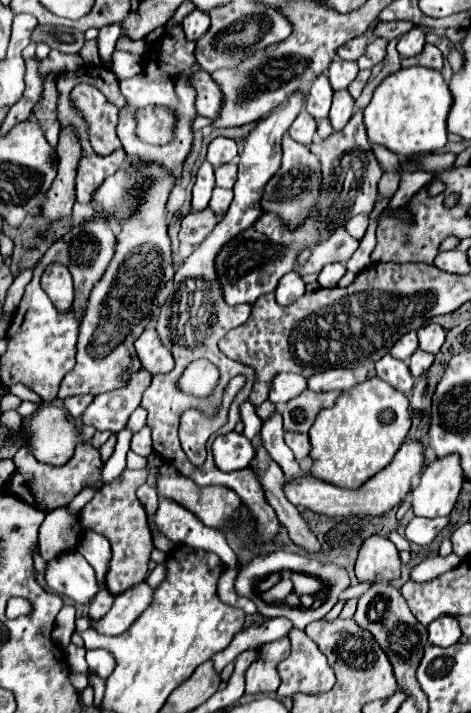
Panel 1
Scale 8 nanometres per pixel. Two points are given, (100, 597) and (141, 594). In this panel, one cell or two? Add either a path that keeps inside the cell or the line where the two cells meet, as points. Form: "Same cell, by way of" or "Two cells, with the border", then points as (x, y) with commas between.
Two cells, with the border (90, 619), (101, 619), (103, 616), (105, 616), (105, 614), (107, 614), (107, 612), (109, 612), (109, 610), (113, 607), (114, 597)

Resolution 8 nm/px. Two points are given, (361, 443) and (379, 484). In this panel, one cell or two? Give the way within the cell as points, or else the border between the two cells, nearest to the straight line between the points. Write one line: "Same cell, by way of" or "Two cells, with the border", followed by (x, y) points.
Two cells, with the border (317, 477), (343, 488), (359, 488), (371, 476), (380, 472), (385, 466), (388, 466), (399, 451), (399, 448), (406, 442)

